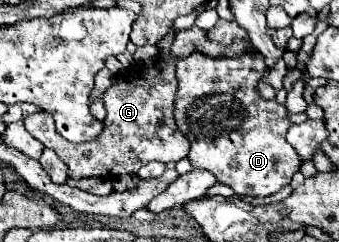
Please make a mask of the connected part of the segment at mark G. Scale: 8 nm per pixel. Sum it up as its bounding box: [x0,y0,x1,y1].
[23,31,189,179]

